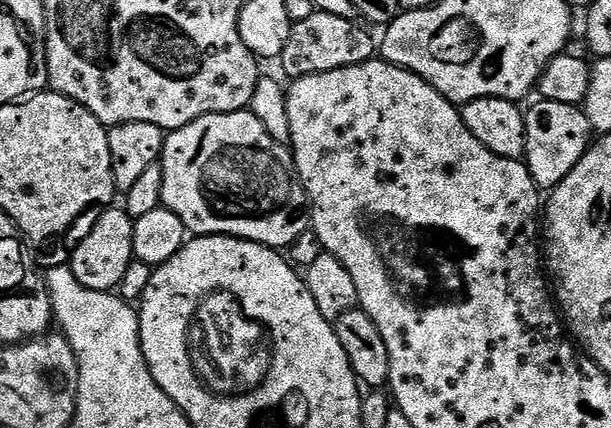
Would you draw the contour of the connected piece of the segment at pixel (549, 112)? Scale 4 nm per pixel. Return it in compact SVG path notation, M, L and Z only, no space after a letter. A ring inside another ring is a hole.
M536 101L526 111L526 149L524 150L528 172L536 186L551 189L558 186L572 172L574 165L584 156L594 132L588 116L579 106ZM589 138L589 139L588 139Z

